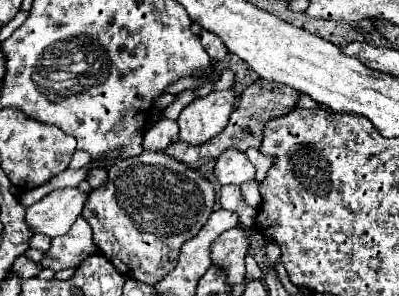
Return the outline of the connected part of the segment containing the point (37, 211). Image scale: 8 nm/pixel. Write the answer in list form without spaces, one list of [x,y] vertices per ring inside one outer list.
[[[58,189],[26,209],[26,225],[32,233],[58,237],[68,231],[82,213],[86,193],[78,189]]]

